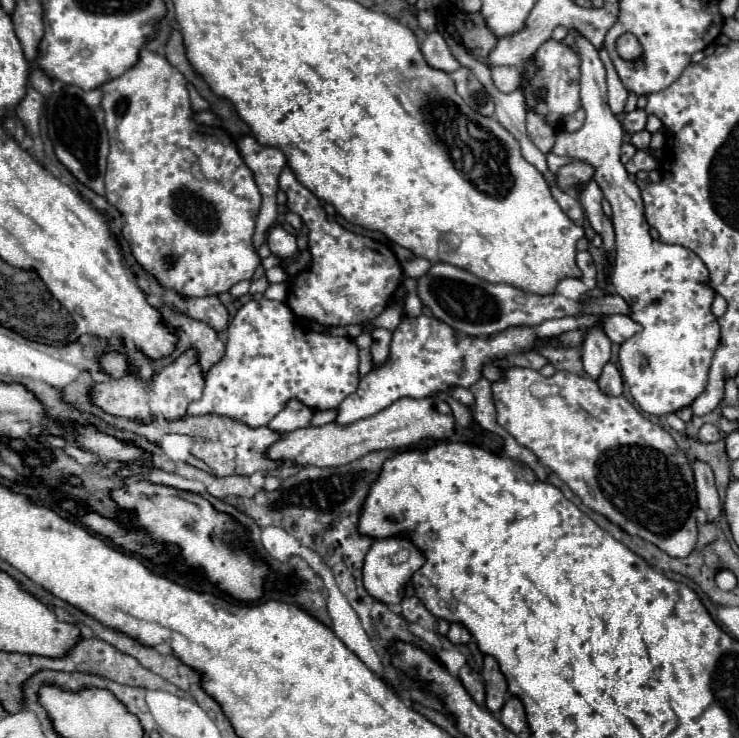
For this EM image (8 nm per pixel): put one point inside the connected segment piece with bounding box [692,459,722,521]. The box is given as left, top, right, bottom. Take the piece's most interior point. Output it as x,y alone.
706,492

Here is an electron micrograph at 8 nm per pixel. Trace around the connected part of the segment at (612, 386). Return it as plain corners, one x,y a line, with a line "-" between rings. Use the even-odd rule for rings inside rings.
606,363
602,369
602,375
596,379
598,387
608,395
620,395
622,393
622,375
616,365

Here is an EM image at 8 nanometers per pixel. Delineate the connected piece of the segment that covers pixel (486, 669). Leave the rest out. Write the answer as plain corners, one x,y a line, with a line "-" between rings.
492,655
484,657
482,677
486,681
486,707
490,711
500,711
510,693
508,693
508,683
500,671
500,665

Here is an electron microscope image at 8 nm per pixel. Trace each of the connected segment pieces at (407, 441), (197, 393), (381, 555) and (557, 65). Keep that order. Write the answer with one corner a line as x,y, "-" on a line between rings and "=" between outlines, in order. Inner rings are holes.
404,397
394,401
390,407
382,409
380,413
354,421
350,425
340,423
326,423
320,427
302,427
284,435
274,447
270,447
270,459
292,461
298,465
316,465
316,467
338,467
346,465
370,451
380,449
402,449
420,443
422,439
450,439
454,435
454,417
452,411
442,399
426,397
426,399
412,399
=
186,351
180,355
172,365
164,367
160,373
156,373
150,383
144,379
138,379
134,373
128,371
128,361
120,353
104,353
100,357
100,363
108,375
112,375
114,381
110,383
96,383
92,387
92,399
98,407
112,415
128,417
128,419
138,419
148,423
152,415
156,417
166,417
166,419
176,419
186,415
186,407
190,401
198,401
202,397
204,389
204,377
200,371
200,365
196,363
196,351
-
146,385
150,389
146,389
=
392,535
384,539
376,539
364,559
364,587
370,595
374,595
378,601
394,605
400,603
406,591
406,585
410,583
412,575
424,565
426,557
424,553
406,537
=
548,39
536,51
534,61
536,61
536,75
532,79
532,85
536,89
538,87
544,87
546,89
546,101
544,103
538,103
538,111
542,111
542,115
546,115
548,123
556,127
558,121
564,115
570,115
576,109
580,109
580,97
578,97
578,91
580,91
580,85
578,85
578,79
580,79
580,59
564,43
558,43
554,39

